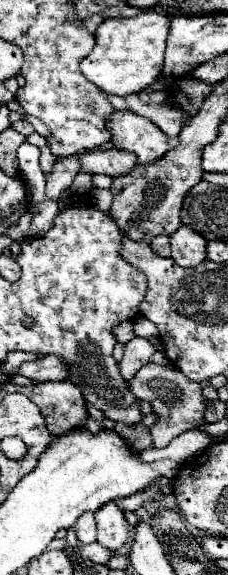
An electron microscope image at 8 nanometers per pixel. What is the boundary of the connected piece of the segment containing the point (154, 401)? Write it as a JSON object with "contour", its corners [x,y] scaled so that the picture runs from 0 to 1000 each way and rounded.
{"contour":[[[649,630],[570,661],[570,678],[614,696],[649,696],[667,703],[675,717],[702,720],[693,734],[658,744],[675,779],[728,779],[754,769],[754,762],[772,762],[781,755],[798,755],[798,751],[851,744],[860,737],[895,734],[886,723],[895,723],[904,692],[877,685],[886,675],[868,664],[842,664],[798,647],[781,647],[781,640],[693,637],[693,633]]]}

